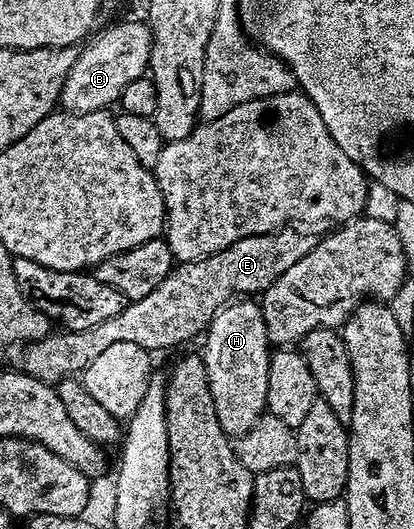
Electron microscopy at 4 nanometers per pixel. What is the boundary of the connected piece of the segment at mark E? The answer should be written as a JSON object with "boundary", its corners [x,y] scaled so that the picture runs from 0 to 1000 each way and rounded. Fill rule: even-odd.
{"boundary":[[[693,427],[662,440],[616,442],[587,448],[565,461],[536,471],[534,476],[512,478],[473,493],[423,497],[401,527],[372,544],[370,552],[348,560],[341,567],[302,573],[283,597],[251,605],[222,620],[193,624],[140,624],[140,629],[121,628],[111,637],[87,647],[60,648],[46,662],[43,688],[46,705],[82,711],[116,728],[143,728],[157,715],[196,705],[213,688],[234,677],[258,656],[278,647],[321,647],[353,664],[377,665],[396,658],[411,658],[425,650],[449,647],[469,637],[476,639],[498,624],[529,584],[568,563],[582,560],[614,560],[647,548],[652,537],[681,522],[693,509],[720,491],[756,473],[761,459],[739,442],[715,439],[713,429]]]}

